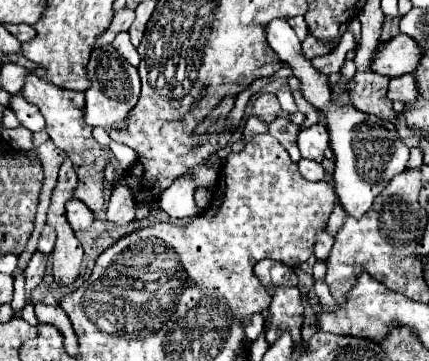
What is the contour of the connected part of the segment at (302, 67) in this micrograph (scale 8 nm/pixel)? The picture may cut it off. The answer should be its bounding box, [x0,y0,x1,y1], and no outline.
[267,19,409,219]

